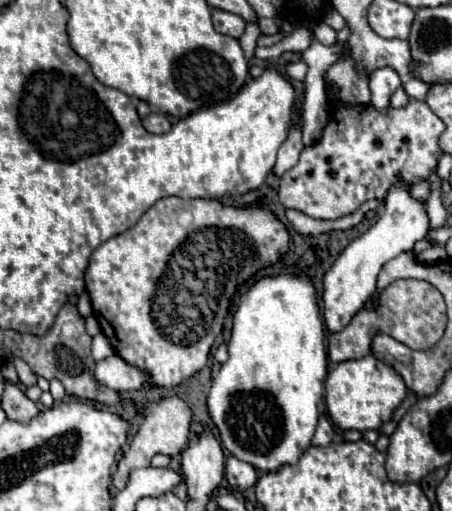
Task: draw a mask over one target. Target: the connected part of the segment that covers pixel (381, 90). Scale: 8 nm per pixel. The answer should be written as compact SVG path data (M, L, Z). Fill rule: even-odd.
M382 67L382 69L374 69L370 73L369 85L371 91L370 105L378 107L380 111L386 111L390 95L402 85L402 81L392 67Z

